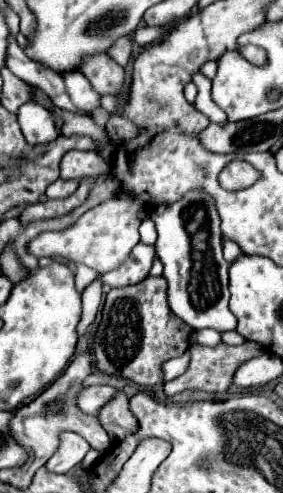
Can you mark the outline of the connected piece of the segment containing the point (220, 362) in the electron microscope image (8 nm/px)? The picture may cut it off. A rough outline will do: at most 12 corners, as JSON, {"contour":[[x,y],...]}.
{"contour":[[192,344],[190,368],[164,382],[166,396],[184,390],[228,392],[244,360],[262,346]]}

